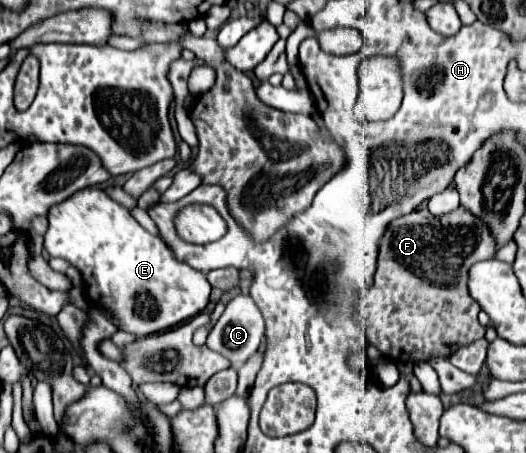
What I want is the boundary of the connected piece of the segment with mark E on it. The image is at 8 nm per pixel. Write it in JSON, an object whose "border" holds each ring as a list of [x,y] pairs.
{"border":[[[100,188],[78,190],[78,192],[72,194],[68,200],[64,200],[64,202],[52,206],[52,210],[48,212],[48,230],[46,230],[46,234],[44,234],[44,250],[46,250],[46,254],[48,254],[50,258],[64,258],[64,260],[68,260],[68,262],[82,274],[84,294],[86,294],[88,302],[94,304],[94,306],[98,306],[98,308],[102,308],[104,312],[110,312],[110,314],[120,322],[120,324],[118,324],[118,330],[130,332],[130,334],[134,334],[136,338],[144,338],[144,336],[148,336],[148,334],[156,334],[156,332],[168,330],[168,328],[172,328],[172,326],[176,326],[176,324],[180,324],[180,322],[184,322],[184,320],[196,316],[198,312],[202,312],[202,310],[206,308],[208,298],[210,298],[210,284],[208,284],[206,276],[204,276],[202,272],[196,272],[196,270],[190,268],[188,264],[178,262],[176,256],[174,256],[172,250],[164,244],[162,238],[152,236],[150,232],[146,232],[146,230],[134,220],[134,216],[130,214],[128,208],[124,208],[122,204],[118,204],[116,200],[112,200],[112,198],[110,198],[104,190],[100,190]]]}

